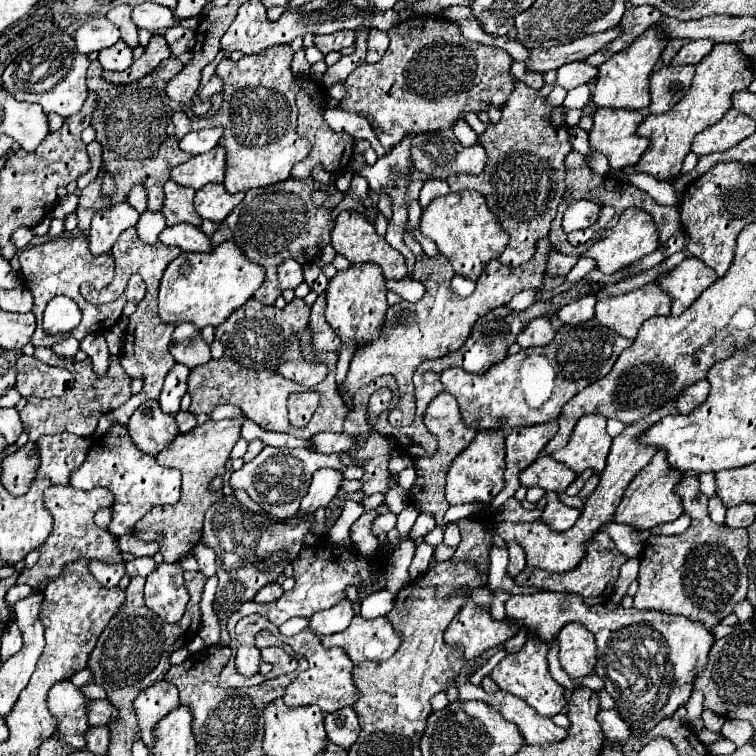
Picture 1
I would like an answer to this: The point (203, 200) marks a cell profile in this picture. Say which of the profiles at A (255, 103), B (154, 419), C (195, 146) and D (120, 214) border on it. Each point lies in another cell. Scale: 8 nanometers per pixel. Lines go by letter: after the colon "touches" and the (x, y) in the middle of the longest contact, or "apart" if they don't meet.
A: touches (229, 192)
B: apart
C: apart
D: apart

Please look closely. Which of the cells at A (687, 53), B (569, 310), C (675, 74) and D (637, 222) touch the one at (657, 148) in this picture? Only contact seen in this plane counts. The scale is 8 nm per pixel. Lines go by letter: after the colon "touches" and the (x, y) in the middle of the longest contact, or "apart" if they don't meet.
A: touches (706, 55)
B: apart
C: touches (679, 100)
D: apart

